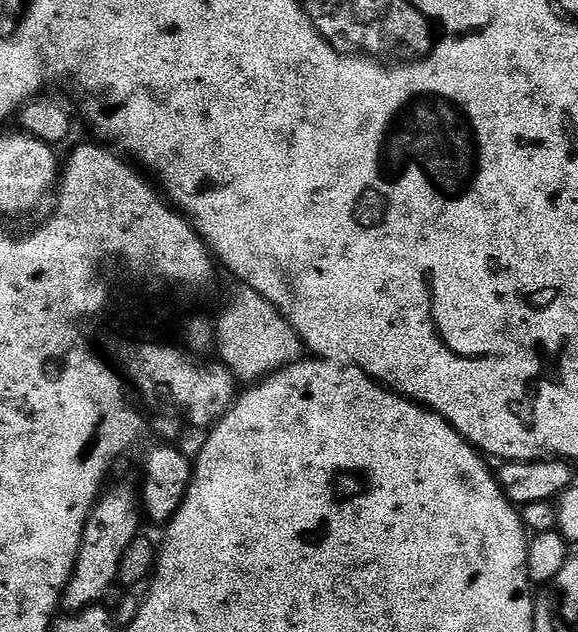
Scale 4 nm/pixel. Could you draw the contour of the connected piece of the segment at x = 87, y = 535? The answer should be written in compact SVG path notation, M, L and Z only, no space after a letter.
M118 484L115 488L105 489L104 495L86 520L74 575L62 594L61 607L67 613L93 608L105 601L110 587L119 583L120 558L124 558L124 550L128 550L128 546L139 539L138 527L142 520L144 521L144 512L140 507L140 496L136 488L130 484Z

